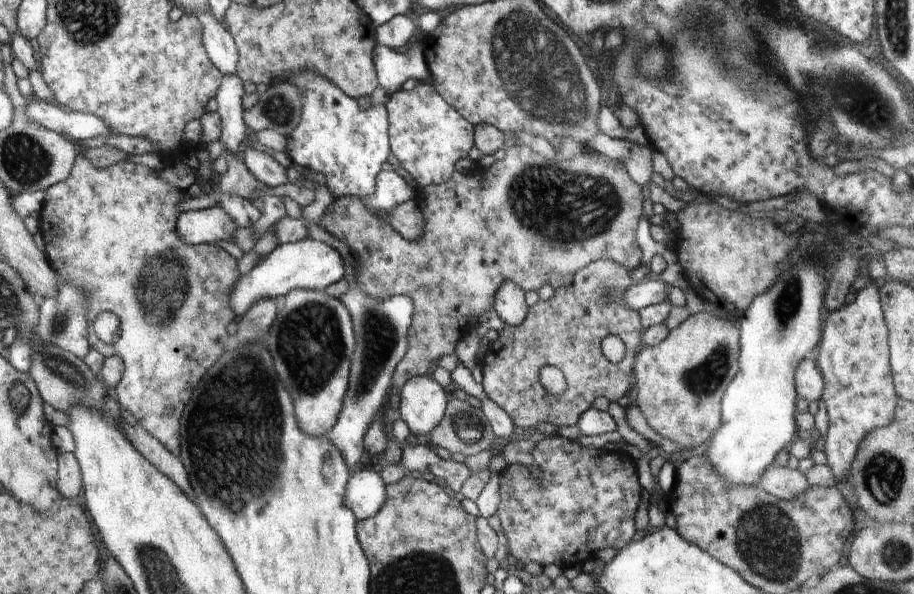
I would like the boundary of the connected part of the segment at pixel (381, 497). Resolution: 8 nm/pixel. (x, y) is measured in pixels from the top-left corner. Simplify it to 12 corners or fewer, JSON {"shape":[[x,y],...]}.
{"shape":[[369,469],[350,476],[346,502],[357,520],[386,500],[382,477]]}

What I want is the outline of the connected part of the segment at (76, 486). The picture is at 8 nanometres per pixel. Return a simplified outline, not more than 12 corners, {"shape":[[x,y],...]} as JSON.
{"shape":[[58,452],[57,488],[80,499],[83,482],[73,453]]}

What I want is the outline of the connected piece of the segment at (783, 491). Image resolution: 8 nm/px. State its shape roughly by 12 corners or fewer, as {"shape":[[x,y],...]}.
{"shape":[[772,463],[758,486],[780,500],[806,492],[798,469]]}

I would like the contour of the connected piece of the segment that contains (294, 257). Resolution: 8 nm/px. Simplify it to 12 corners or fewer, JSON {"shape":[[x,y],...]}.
{"shape":[[308,237],[277,246],[230,294],[236,334],[254,302],[324,291],[346,266]]}

